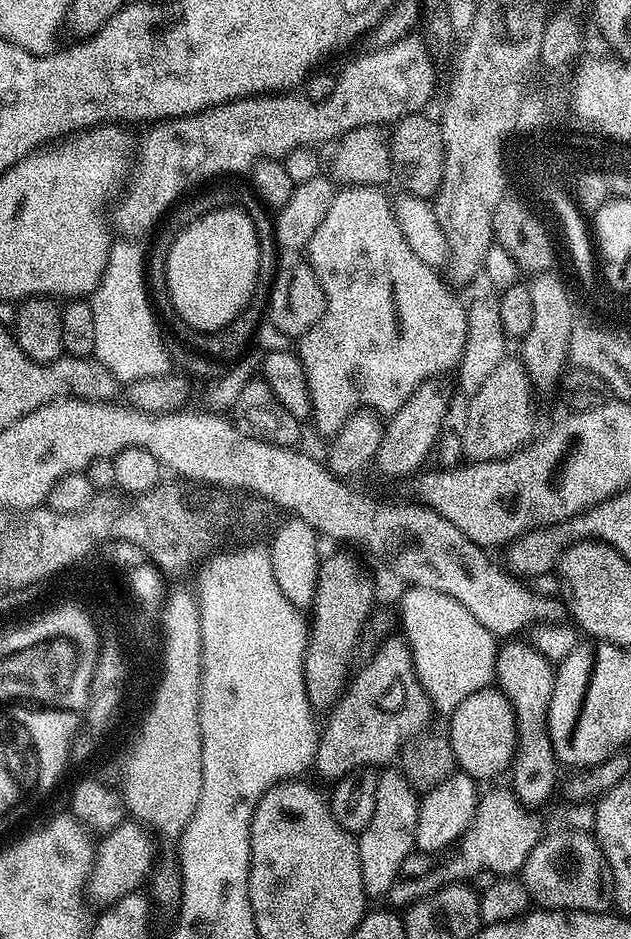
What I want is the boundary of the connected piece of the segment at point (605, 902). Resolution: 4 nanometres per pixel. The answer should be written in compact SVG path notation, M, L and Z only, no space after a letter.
M563 830L541 836L522 869L532 904L557 912L608 912L613 907L612 871L595 835Z

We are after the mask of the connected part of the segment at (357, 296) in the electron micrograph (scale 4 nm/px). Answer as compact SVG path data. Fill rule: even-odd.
M361 184L341 187L330 202L330 210L326 210L326 218L322 218L322 223L319 224L318 230L314 230L314 238L310 238L306 249L307 263L311 264L314 274L318 274L318 280L324 291L324 313L320 321L305 336L299 337L298 344L300 344L300 348L298 347L298 355L302 366L306 370L308 389L312 399L311 423L316 423L322 431L329 432L329 434L339 432L340 427L355 412L361 410L371 410L377 414L385 414L384 412L395 414L408 401L410 394L414 394L414 390L418 390L418 386L422 386L427 380L440 378L443 372L450 371L451 373L460 363L463 347L466 346L468 309L465 302L460 301L451 292L453 289L449 287L445 277L435 267L422 262L421 258L414 254L410 244L403 236L402 230L399 228L393 201L390 198L388 200L388 196L384 191L383 187L371 188Z

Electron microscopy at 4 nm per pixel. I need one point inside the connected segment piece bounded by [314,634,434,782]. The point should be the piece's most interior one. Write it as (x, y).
(385, 705)

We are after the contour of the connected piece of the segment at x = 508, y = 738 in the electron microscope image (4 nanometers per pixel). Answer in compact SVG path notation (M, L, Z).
M489 686L470 694L462 706L450 713L446 729L448 741L452 743L454 758L459 771L477 782L492 780L509 771L516 758L516 715L506 694L499 687Z

